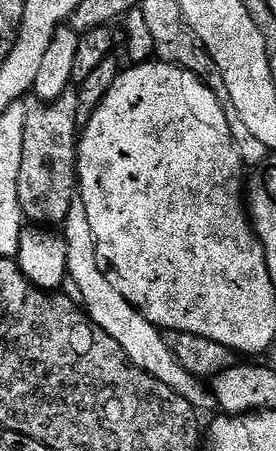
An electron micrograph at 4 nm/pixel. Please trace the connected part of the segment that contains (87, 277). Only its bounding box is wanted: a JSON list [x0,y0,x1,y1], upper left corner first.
[62,203,154,361]

